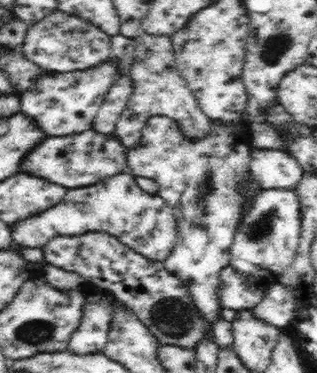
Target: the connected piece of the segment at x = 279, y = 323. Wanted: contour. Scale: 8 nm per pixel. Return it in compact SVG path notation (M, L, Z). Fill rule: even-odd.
M280 282L269 285L264 299L252 308L254 317L270 323L276 328L284 328L290 321L298 317L296 292Z

